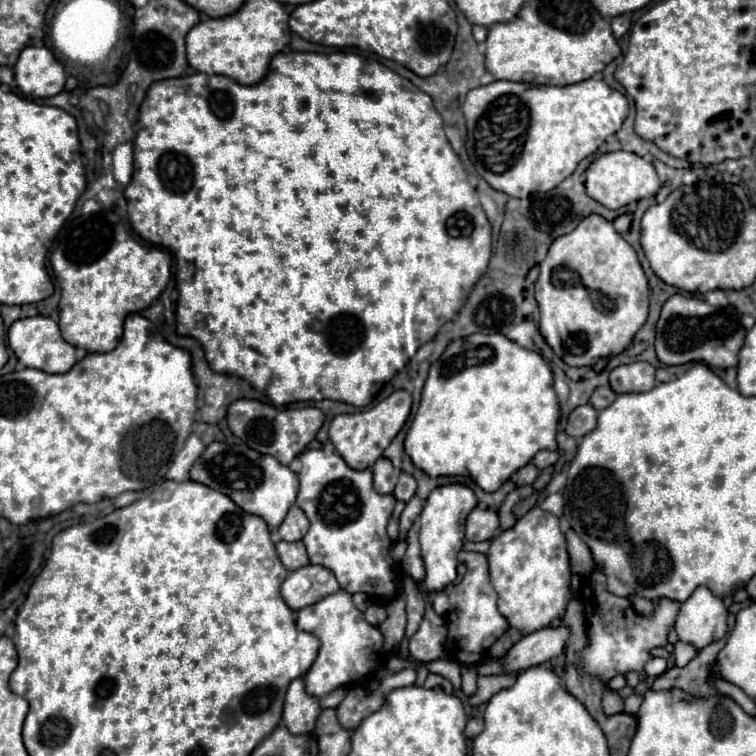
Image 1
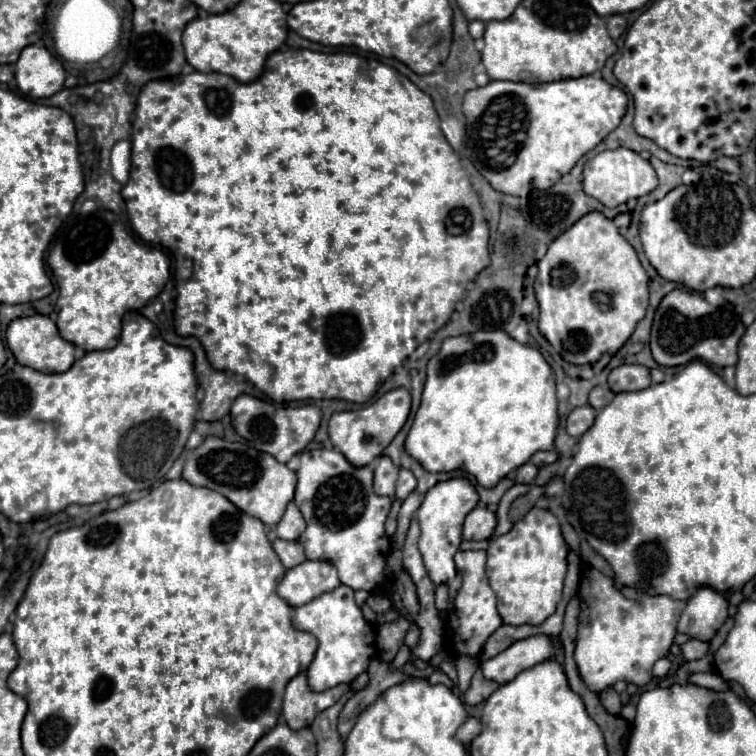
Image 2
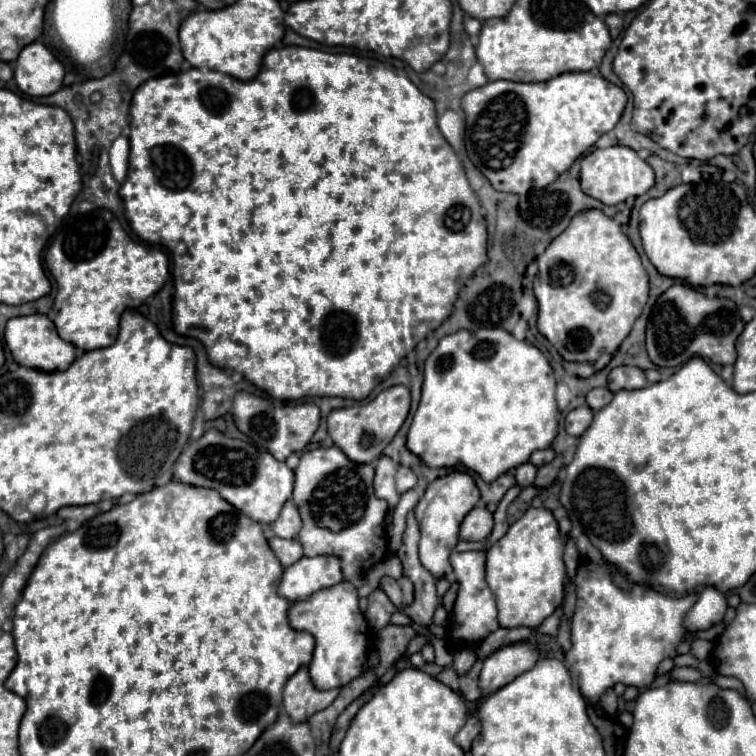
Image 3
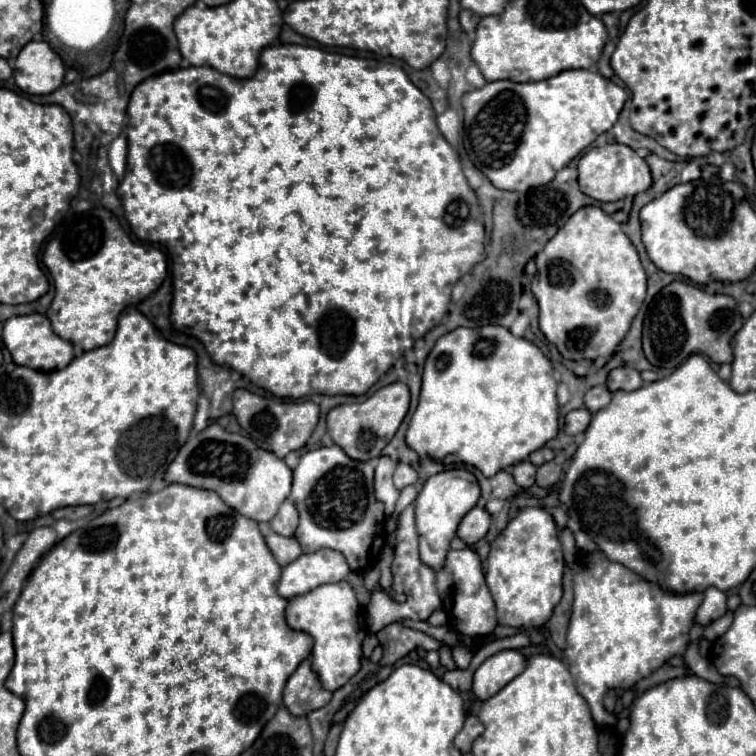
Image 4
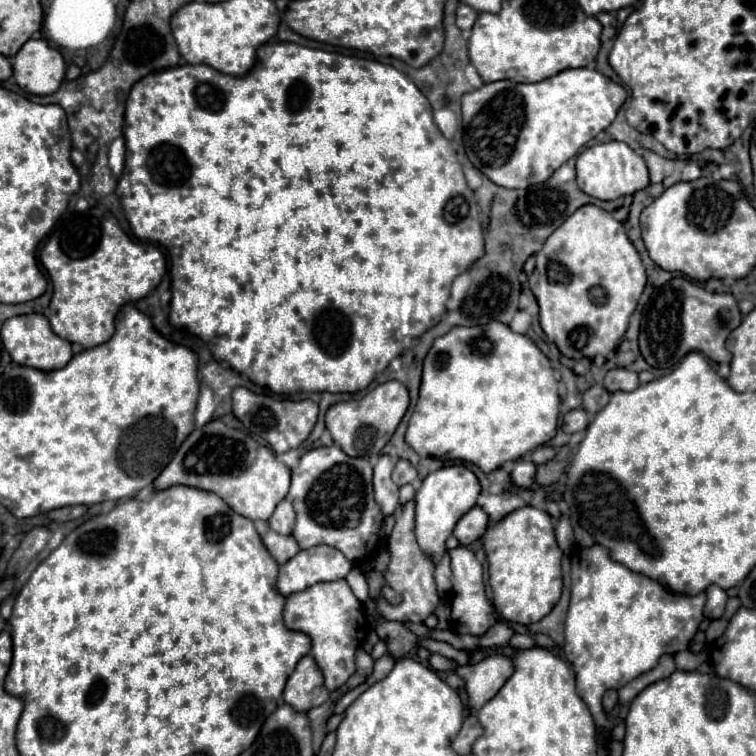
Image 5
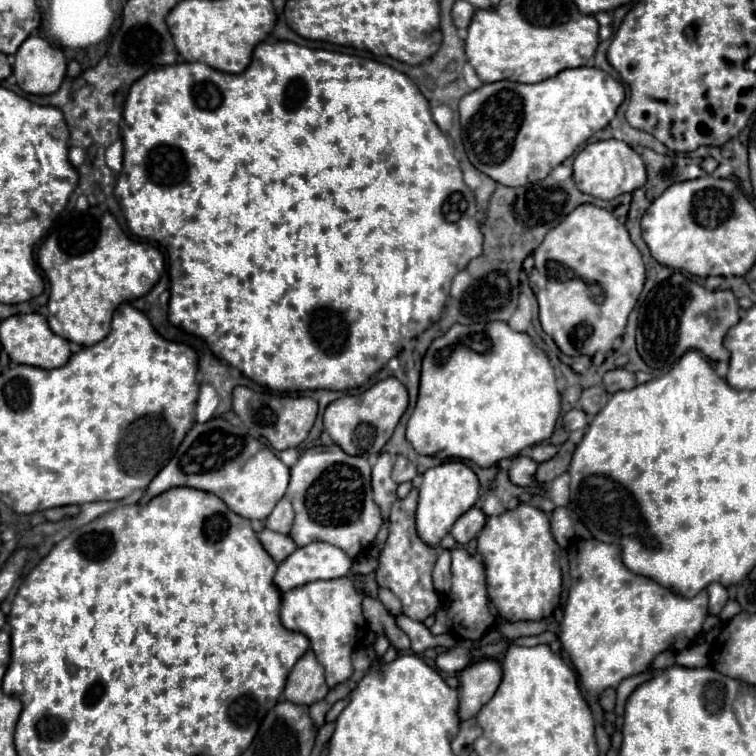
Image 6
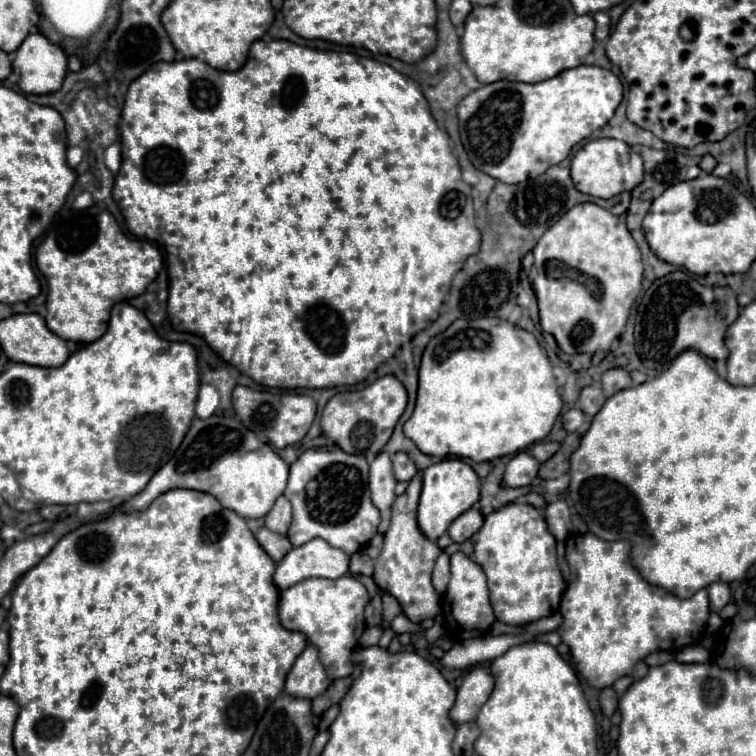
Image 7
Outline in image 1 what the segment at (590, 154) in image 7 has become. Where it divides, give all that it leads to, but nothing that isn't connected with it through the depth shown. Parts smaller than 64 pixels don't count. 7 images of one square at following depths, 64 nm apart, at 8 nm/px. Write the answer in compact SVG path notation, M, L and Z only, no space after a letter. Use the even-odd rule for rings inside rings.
M610 152L594 160L588 170L586 170L586 192L592 196L596 202L610 210L618 210L630 202L642 200L642 198L652 198L660 190L660 178L650 162L644 158L632 154L632 152Z

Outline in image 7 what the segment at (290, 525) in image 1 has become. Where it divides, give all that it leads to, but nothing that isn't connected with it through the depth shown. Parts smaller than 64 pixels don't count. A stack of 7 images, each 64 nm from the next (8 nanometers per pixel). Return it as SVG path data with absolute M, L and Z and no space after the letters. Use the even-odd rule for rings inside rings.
M280 496L274 504L274 508L266 514L266 528L270 528L272 532L278 532L278 534L286 534L288 532L288 526L292 522L292 506L290 502Z

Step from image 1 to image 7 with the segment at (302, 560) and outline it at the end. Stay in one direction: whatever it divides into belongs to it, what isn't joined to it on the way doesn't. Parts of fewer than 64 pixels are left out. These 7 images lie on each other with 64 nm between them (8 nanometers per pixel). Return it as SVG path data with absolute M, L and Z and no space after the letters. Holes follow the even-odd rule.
M260 528L256 532L256 540L260 542L260 546L264 548L264 552L274 560L274 562L280 562L290 550L292 550L292 544L286 536L282 534L276 534L268 528Z

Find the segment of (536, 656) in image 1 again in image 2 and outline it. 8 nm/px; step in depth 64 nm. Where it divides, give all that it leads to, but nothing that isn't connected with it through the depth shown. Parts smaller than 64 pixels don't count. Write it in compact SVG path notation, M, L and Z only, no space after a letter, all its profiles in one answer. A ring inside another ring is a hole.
M534 634L514 642L498 656L484 660L480 668L484 678L496 680L498 684L506 684L514 680L522 670L552 658L558 650L560 650L560 640L552 640L548 634Z

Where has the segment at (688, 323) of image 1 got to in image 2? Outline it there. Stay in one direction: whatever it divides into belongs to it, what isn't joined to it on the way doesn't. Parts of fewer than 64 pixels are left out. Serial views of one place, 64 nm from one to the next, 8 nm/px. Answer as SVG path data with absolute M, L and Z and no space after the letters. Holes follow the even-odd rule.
M672 290L658 306L650 348L660 366L682 366L692 360L704 360L712 366L734 366L738 360L738 342L744 336L744 324L732 306L712 306L694 292Z

